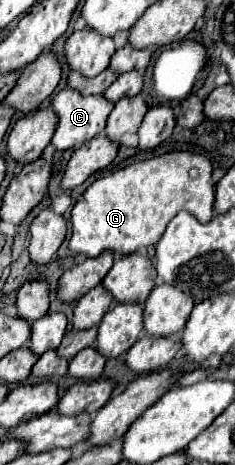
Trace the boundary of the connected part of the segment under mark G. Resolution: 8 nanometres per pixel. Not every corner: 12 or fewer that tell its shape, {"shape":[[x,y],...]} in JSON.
{"shape":[[173,150],[95,180],[69,250],[157,244],[179,210],[209,222],[207,156]]}

